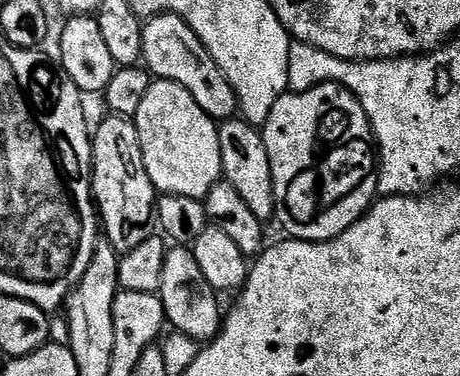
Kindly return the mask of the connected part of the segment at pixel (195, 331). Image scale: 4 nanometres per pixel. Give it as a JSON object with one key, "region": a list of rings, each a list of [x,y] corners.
{"region":[[[184,245],[168,247],[166,261],[162,269],[162,285],[159,297],[164,306],[165,320],[173,332],[193,339],[197,345],[207,345],[220,333],[222,326],[222,310],[218,300],[218,292],[202,277],[202,269],[198,269],[198,261],[191,249]]]}

